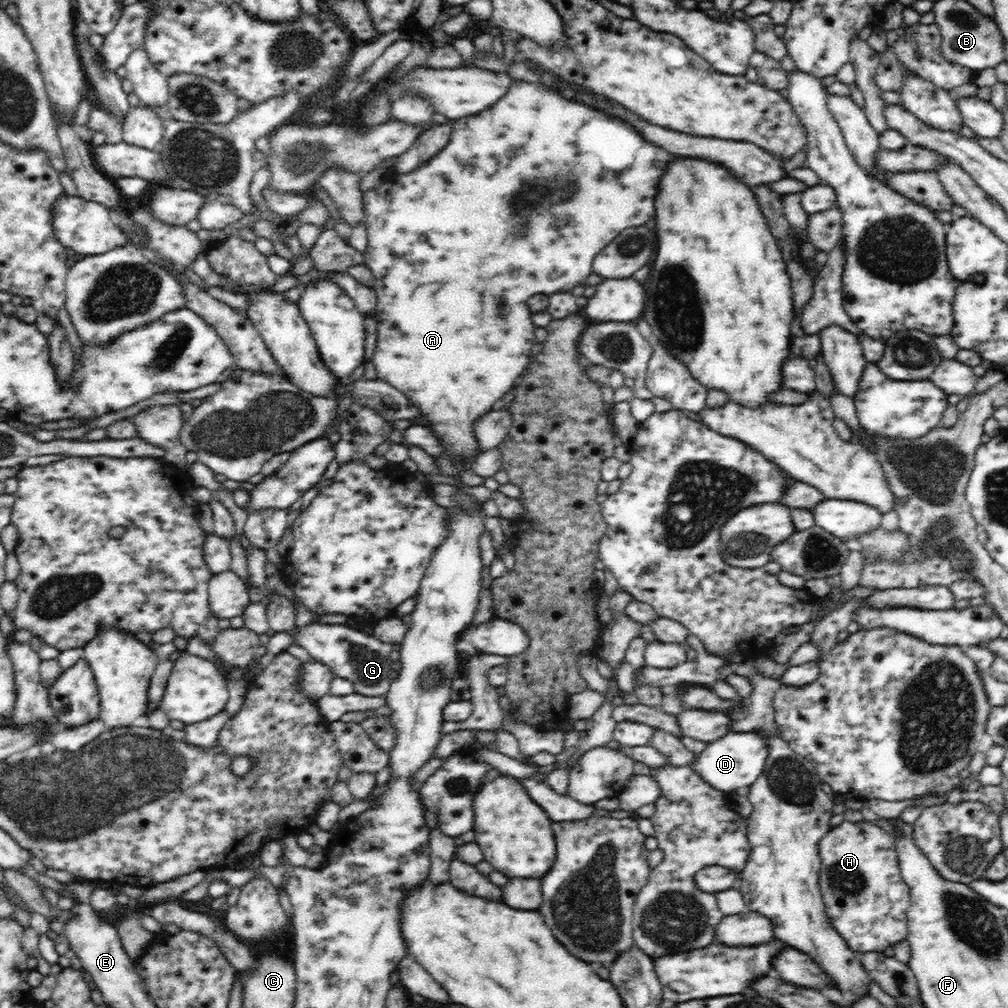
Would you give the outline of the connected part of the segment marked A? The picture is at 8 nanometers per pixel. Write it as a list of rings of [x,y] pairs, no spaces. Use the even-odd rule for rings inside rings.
[[[515,80],[508,88],[508,92],[488,110],[474,116],[455,119],[452,125],[450,141],[440,153],[408,174],[395,176],[388,173],[380,186],[363,193],[366,211],[364,223],[368,239],[367,249],[363,253],[365,256],[363,264],[375,277],[373,289],[377,294],[377,303],[374,316],[378,324],[377,342],[371,361],[376,368],[377,378],[400,390],[412,404],[416,405],[420,417],[427,422],[425,426],[436,433],[436,439],[444,449],[440,456],[433,458],[436,467],[440,467],[440,474],[460,479],[459,474],[464,469],[471,471],[471,464],[481,452],[473,433],[473,422],[492,410],[494,403],[500,402],[502,396],[515,387],[515,381],[525,373],[530,364],[530,348],[535,343],[535,332],[526,300],[534,294],[570,292],[574,286],[578,286],[592,274],[592,262],[596,255],[600,254],[600,250],[606,248],[620,232],[627,228],[642,226],[654,218],[656,214],[654,200],[660,184],[658,180],[664,174],[664,168],[668,166],[672,155],[645,140],[638,129],[628,121],[604,111],[592,110],[590,106],[584,104],[576,104],[558,91],[554,91],[552,87],[522,80]],[[568,184],[574,184],[572,196],[566,194]],[[428,284],[432,284],[432,292],[428,292],[430,297],[414,298],[416,290],[418,288],[424,290]]]

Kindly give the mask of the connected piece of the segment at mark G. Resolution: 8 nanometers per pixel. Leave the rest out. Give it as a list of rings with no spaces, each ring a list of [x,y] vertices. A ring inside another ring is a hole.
[[[311,623],[292,634],[283,631],[270,638],[264,638],[267,653],[260,658],[257,667],[265,669],[280,652],[286,652],[292,642],[300,644],[314,661],[320,661],[330,667],[334,676],[350,680],[358,694],[384,696],[390,688],[390,683],[397,677],[398,644],[382,642],[380,638],[366,636],[354,628],[340,624]]]

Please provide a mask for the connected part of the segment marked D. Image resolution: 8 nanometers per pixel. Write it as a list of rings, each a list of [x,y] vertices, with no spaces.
[[[733,732],[708,743],[697,755],[690,770],[696,771],[711,787],[733,794],[743,788],[749,788],[764,771],[768,759],[768,743],[756,732]]]

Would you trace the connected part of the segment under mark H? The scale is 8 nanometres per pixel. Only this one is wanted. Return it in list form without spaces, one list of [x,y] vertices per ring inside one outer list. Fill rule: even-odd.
[[[843,821],[838,826],[832,827],[820,840],[819,855],[821,858],[819,885],[824,910],[832,926],[857,955],[861,953],[881,954],[888,946],[894,946],[898,941],[907,940],[906,912],[910,908],[910,893],[901,875],[894,835],[871,824],[870,821],[855,823]]]

